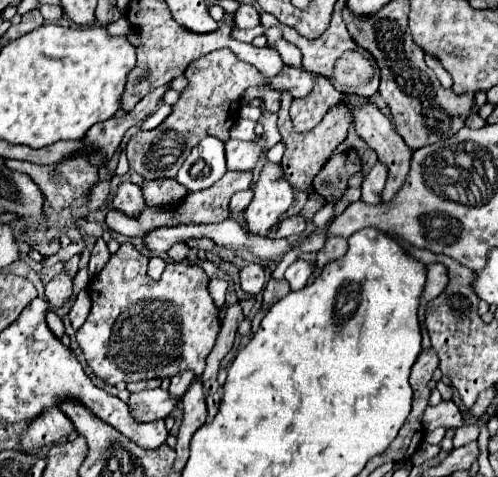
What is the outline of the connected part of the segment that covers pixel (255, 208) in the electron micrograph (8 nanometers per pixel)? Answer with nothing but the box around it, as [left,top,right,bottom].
[246,163,294,235]

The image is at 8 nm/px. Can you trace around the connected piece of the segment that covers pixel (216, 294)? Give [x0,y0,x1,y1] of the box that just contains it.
[210,279,228,313]

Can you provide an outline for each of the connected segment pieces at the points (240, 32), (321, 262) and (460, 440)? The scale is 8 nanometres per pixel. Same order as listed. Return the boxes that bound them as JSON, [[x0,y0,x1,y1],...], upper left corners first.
[[232,25,266,41],[316,237,348,271],[454,425,478,447]]

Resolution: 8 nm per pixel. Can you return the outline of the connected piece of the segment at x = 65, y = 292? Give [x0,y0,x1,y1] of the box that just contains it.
[46,269,74,307]

